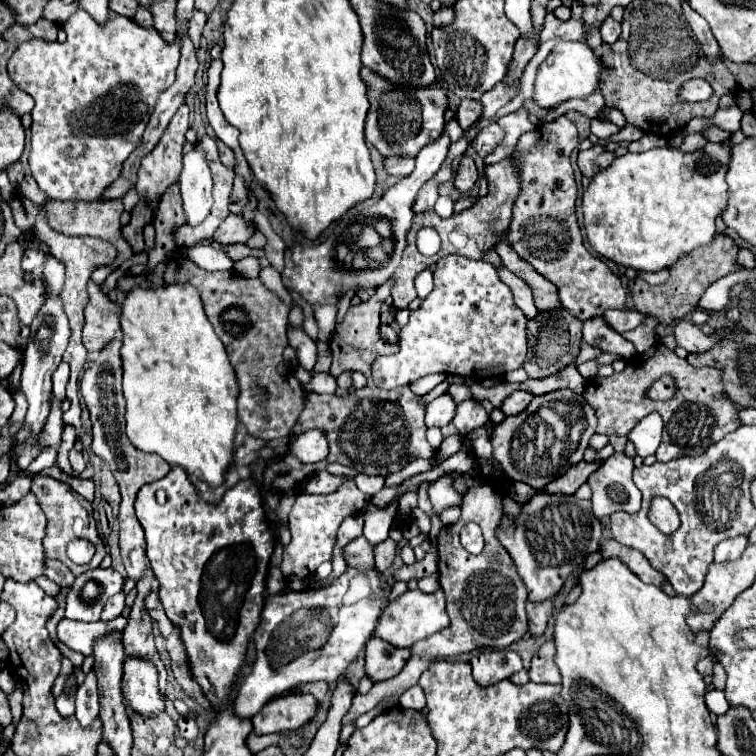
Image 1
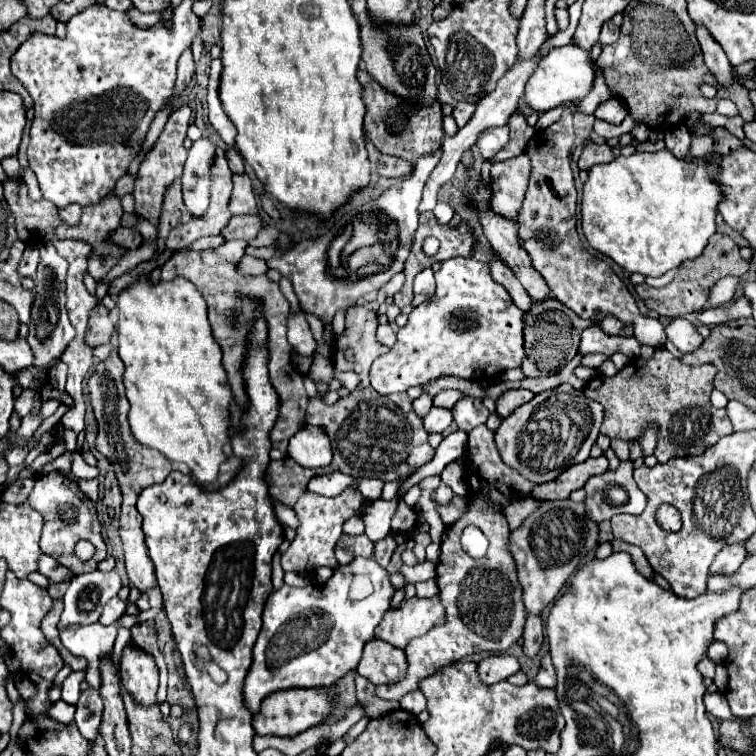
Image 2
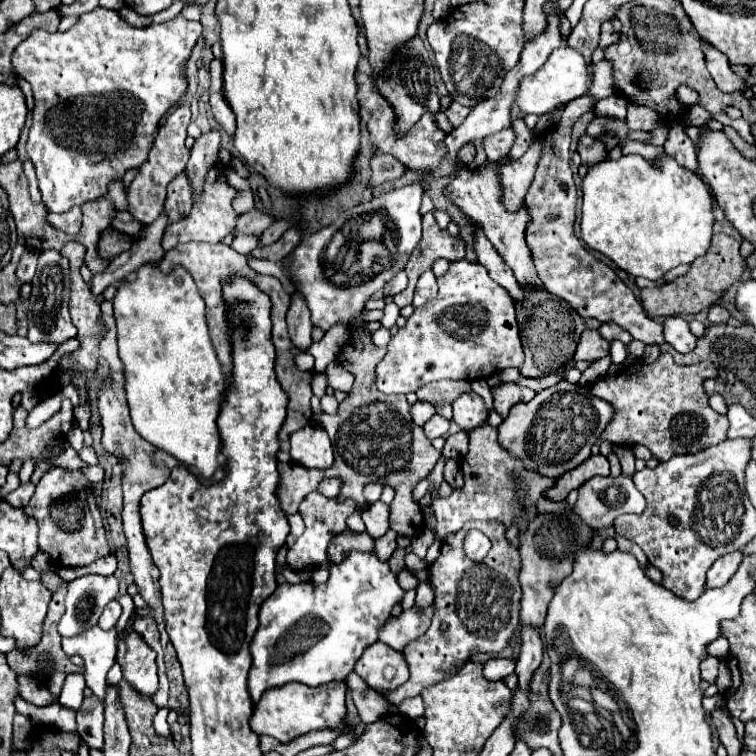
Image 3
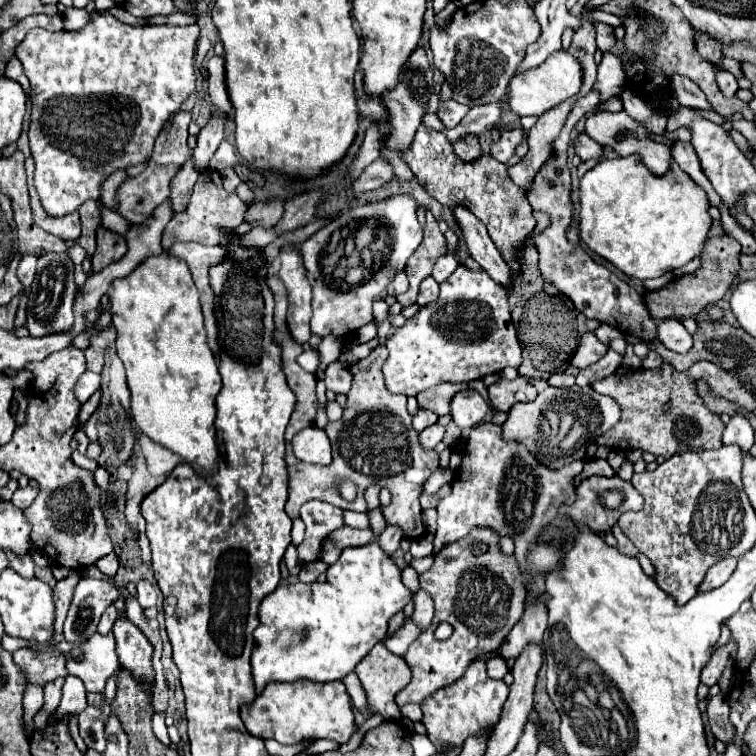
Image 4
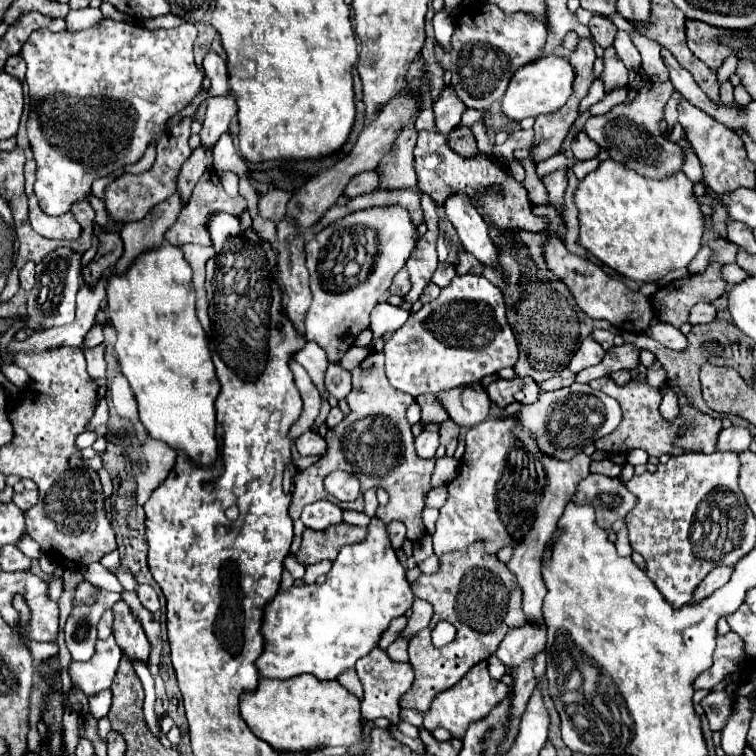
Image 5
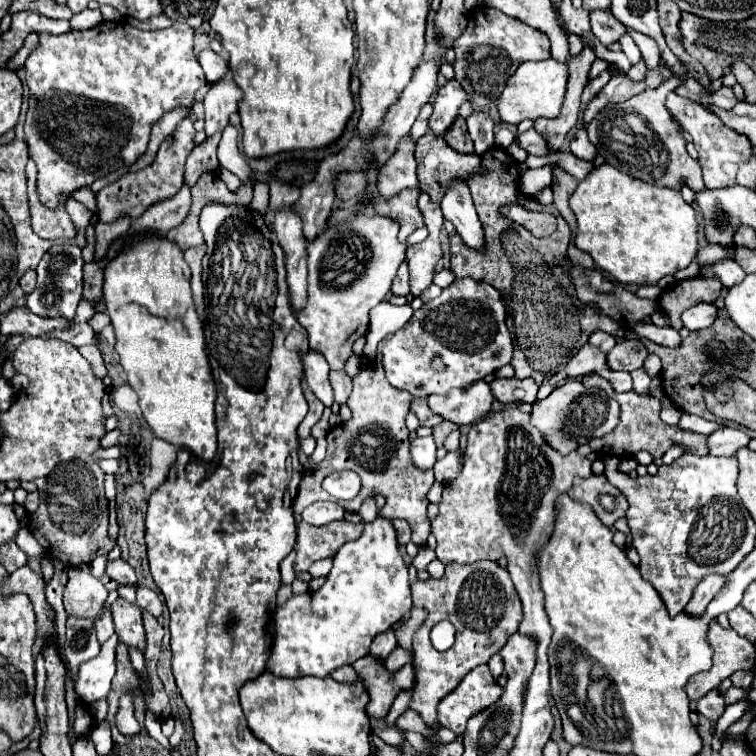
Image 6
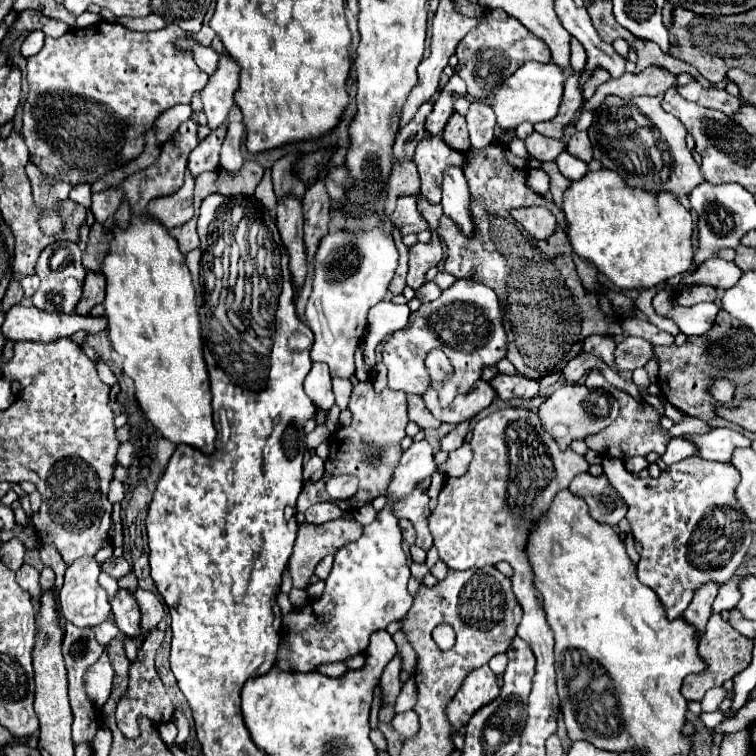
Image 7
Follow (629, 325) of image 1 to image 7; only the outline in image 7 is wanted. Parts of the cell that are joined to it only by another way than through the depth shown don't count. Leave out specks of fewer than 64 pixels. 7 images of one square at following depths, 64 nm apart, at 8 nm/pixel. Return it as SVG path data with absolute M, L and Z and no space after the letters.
M596 334L596 336L588 336L584 338L584 344L582 344L582 350L580 352L590 352L590 354L596 354L606 366L610 366L614 372L618 372L626 382L632 382L632 372L620 372L616 368L616 362L612 360L612 352L616 348L616 342L608 336L602 336L602 334Z

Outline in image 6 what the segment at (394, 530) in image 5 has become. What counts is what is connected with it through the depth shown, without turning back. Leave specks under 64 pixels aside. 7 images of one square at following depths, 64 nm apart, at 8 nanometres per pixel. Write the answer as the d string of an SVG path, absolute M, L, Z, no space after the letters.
M392 520L396 532L398 532L398 542L402 546L406 546L410 540L412 540L412 530L410 530L410 524L406 520Z

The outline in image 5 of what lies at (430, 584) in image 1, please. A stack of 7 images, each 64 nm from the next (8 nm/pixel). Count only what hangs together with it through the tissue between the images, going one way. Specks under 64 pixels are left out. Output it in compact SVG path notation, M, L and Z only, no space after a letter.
M416 600L414 606L412 606L412 616L408 618L408 624L404 628L404 632L400 632L400 636L406 636L406 638L412 638L414 634L418 634L424 626L428 626L432 618L432 606L424 600Z

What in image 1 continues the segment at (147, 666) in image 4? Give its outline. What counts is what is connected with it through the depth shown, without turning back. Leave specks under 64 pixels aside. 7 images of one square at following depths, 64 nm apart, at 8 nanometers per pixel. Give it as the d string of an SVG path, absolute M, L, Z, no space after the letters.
M140 656L124 658L122 692L134 712L150 716L164 710L164 700L158 694L158 672L150 660L140 660Z

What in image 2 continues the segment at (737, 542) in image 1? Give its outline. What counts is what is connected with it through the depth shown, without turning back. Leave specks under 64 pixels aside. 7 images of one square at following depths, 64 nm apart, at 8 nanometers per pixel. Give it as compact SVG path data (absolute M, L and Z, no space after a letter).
M744 544L726 546L722 552L716 554L710 566L710 576L730 576L732 572L736 572L736 568L740 568L744 558L746 558Z

